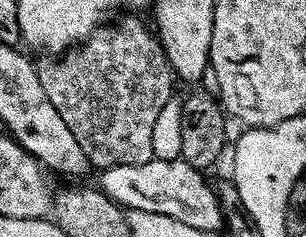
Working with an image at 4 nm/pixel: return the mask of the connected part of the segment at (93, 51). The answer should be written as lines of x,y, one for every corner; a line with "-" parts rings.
122,18
115,26
110,25
103,24
99,26
77,46
70,47
61,56
55,57
53,60
46,60
50,62
37,67
40,84
44,86
44,93
48,96
48,100
52,100
52,108
56,108
56,112
60,112
60,117
63,118
64,124
68,124
72,136
76,136
76,144
80,144
80,148
84,148
84,156
89,160
91,167
94,168
135,166
137,162
149,162
151,158
155,157
154,129
158,126
158,117
161,116
162,109
170,102
170,93
174,90
174,82
176,83
175,75
171,71
166,54
162,51
162,44
148,26
146,28
145,24
138,18

